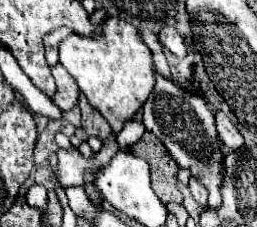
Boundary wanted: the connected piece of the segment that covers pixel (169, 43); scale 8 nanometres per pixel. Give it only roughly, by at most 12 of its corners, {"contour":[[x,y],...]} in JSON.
{"contour":[[174,27],[162,29],[158,39],[176,57],[186,57],[184,39]]}

